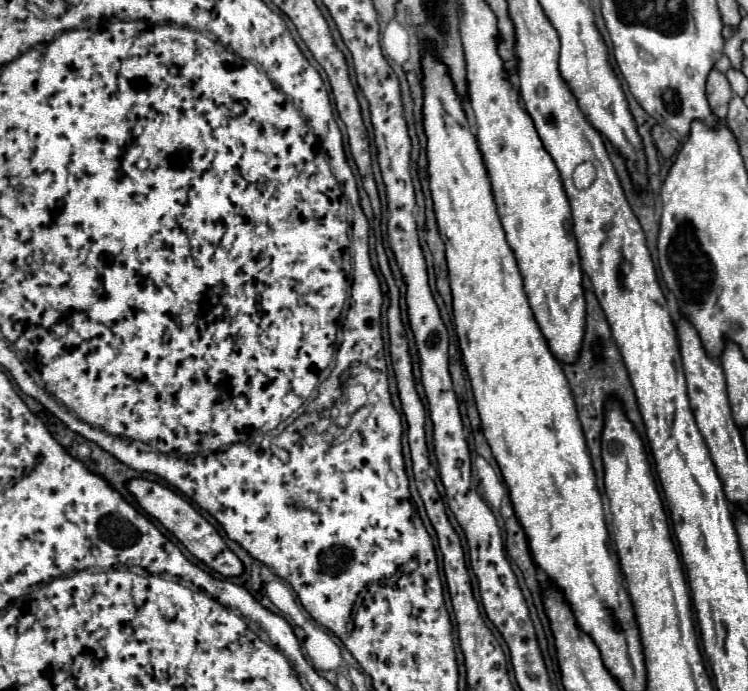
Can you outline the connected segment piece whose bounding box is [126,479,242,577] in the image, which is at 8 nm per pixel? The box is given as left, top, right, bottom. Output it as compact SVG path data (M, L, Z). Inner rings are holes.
M130 479L126 483L126 489L136 497L138 505L154 519L158 519L170 533L174 533L174 537L202 563L206 563L210 569L222 573L224 577L234 577L242 573L242 563L240 559L226 547L226 543L222 541L220 533L176 491L158 485L156 481L148 481L148 479Z

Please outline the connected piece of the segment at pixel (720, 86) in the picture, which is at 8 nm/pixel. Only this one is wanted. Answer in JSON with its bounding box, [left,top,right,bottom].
[706,69,732,109]

